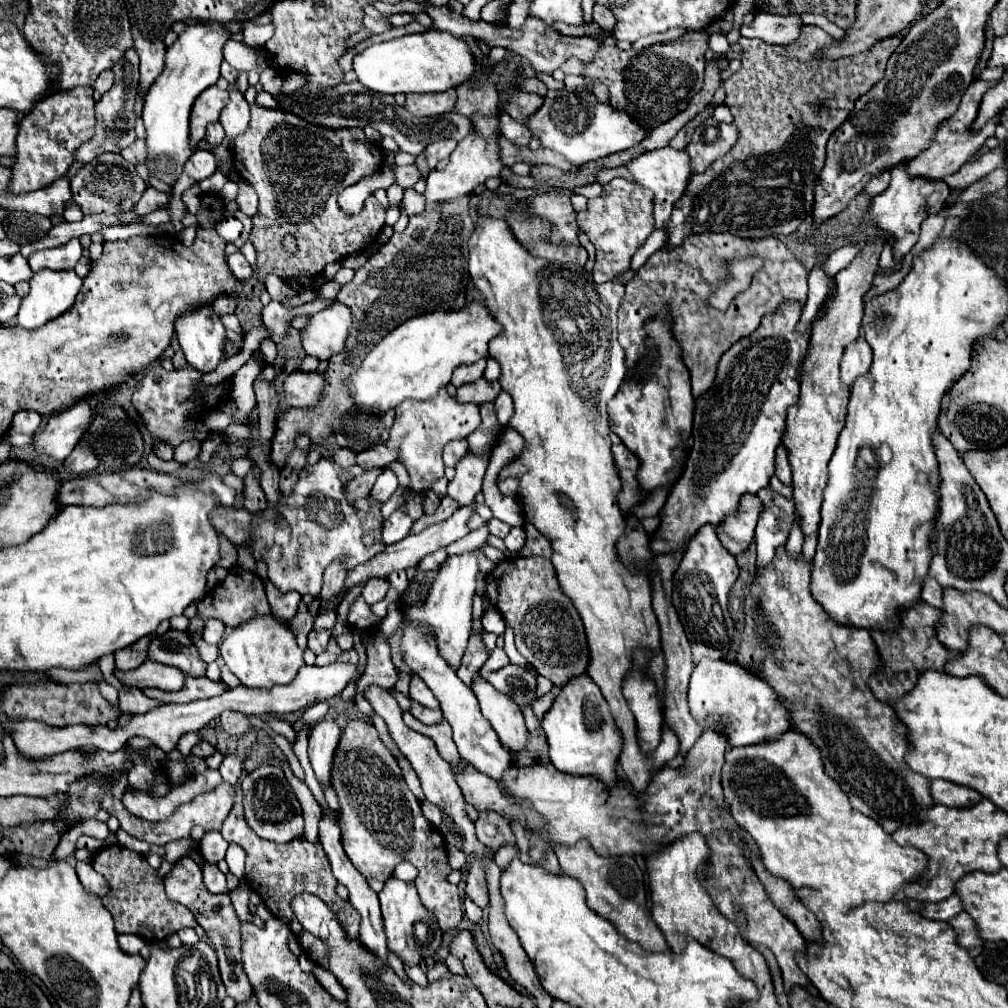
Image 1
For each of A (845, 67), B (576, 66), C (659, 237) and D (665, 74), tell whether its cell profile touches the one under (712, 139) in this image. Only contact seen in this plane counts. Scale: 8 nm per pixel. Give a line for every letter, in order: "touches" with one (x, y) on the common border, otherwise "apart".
A: touches (724, 154)
B: apart
C: apart
D: apart

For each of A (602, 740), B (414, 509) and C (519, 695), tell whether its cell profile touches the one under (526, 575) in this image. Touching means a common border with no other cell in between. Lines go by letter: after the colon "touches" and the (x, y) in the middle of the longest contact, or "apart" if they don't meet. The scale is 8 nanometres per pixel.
A: touches (574, 678)
B: apart
C: touches (535, 672)

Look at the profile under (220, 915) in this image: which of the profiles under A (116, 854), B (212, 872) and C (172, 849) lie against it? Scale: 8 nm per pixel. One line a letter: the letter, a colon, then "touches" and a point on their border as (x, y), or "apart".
A: touches (178, 902)
B: touches (208, 889)
C: touches (179, 859)

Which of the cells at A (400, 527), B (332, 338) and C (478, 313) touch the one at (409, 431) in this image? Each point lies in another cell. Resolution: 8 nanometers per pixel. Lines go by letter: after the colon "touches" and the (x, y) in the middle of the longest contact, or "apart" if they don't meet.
A: apart
B: apart
C: touches (419, 399)

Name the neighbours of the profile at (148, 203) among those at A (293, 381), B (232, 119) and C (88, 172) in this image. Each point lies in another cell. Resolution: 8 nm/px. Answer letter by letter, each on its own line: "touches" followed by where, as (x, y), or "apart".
A: apart
B: apart
C: touches (139, 199)

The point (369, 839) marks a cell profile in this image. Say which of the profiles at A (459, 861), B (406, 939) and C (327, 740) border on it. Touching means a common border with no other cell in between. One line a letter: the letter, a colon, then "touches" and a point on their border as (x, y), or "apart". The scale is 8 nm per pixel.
A: touches (447, 857)
B: touches (426, 908)
C: touches (332, 755)

